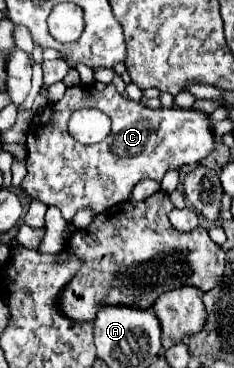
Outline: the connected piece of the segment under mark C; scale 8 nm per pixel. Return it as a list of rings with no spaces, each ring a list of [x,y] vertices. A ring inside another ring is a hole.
[[[107,84],[103,92],[91,86],[71,86],[67,88],[65,96],[57,102],[49,102],[41,114],[31,120],[27,132],[27,176],[21,182],[21,188],[27,192],[31,200],[37,200],[45,206],[57,206],[67,222],[73,220],[75,212],[81,206],[93,208],[97,214],[109,210],[111,206],[125,202],[139,180],[151,178],[161,182],[163,174],[169,168],[181,168],[185,164],[199,164],[199,160],[207,158],[213,152],[213,134],[209,130],[209,116],[197,110],[183,110],[183,108],[157,108],[151,110],[141,102],[133,102],[121,96],[113,84]],[[77,108],[97,108],[111,118],[111,138],[103,140],[95,146],[83,146],[75,142],[67,132],[67,120]]]

